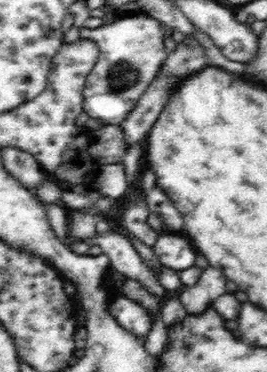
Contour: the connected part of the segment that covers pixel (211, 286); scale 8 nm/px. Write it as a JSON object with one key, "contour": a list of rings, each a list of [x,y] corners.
{"contour":[[[209,267],[201,271],[199,279],[192,285],[179,291],[178,298],[191,315],[205,313],[205,309],[220,295],[227,294],[225,290],[227,279],[221,271]]]}

